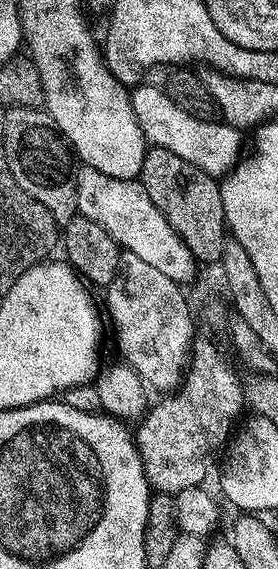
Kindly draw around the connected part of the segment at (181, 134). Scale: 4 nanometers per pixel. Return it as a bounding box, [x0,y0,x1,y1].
[131,84,242,176]

